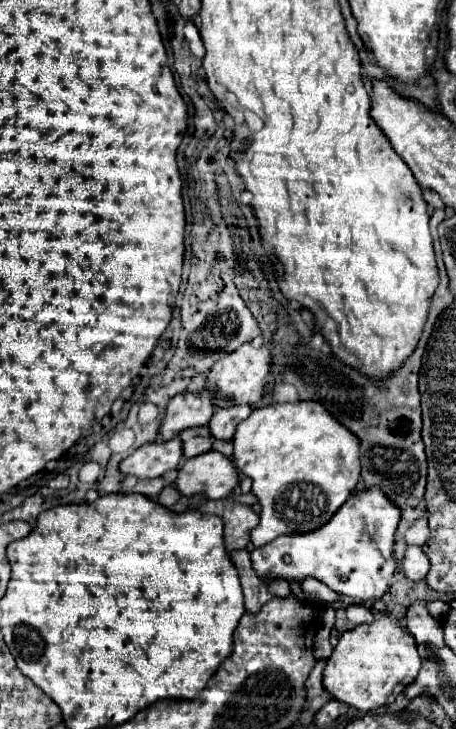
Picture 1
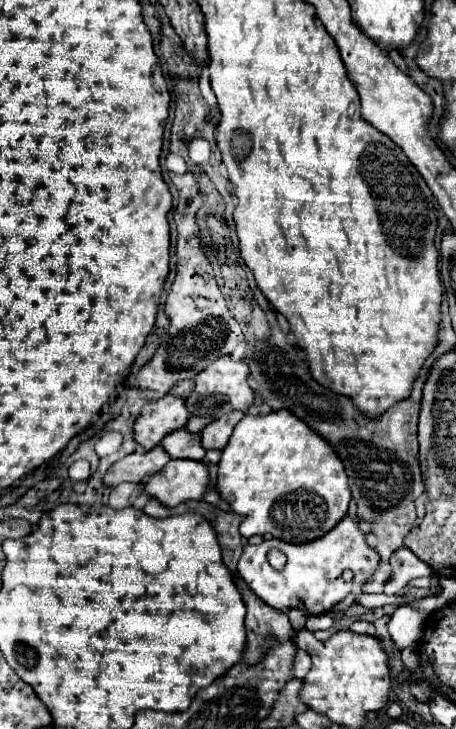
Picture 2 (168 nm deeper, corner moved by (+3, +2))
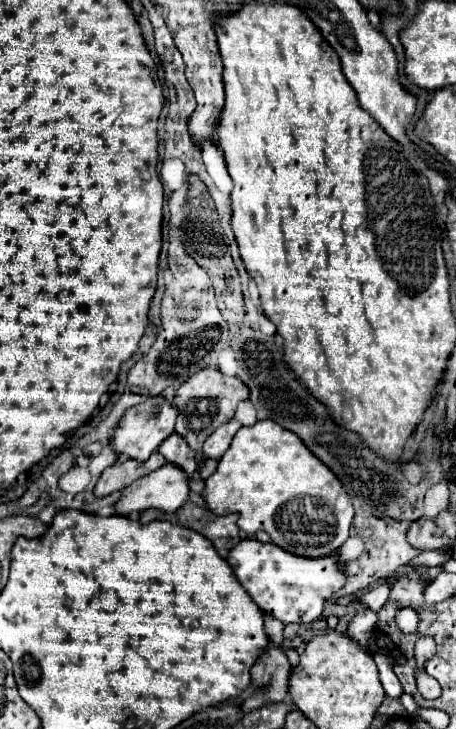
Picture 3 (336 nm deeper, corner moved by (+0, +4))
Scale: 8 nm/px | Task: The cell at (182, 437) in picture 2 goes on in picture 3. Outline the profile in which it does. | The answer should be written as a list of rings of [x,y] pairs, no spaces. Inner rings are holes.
[[[172,433],[160,447],[158,451],[166,457],[168,463],[174,463],[178,467],[182,467],[188,475],[192,475],[198,469],[196,463],[196,451],[186,443],[186,439],[178,433]]]

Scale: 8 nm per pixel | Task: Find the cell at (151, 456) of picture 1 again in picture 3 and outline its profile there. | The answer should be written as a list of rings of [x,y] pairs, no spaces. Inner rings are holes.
[[[154,451],[150,455],[150,459],[142,461],[142,463],[136,463],[136,459],[118,461],[112,467],[104,469],[104,473],[100,475],[100,479],[96,483],[94,495],[104,497],[104,495],[110,495],[112,491],[120,491],[120,489],[128,487],[130,483],[134,483],[136,479],[160,469],[164,463],[166,463],[166,459],[158,451]]]

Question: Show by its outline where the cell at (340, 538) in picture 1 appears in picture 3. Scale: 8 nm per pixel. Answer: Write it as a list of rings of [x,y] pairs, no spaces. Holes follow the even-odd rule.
[[[242,539],[228,555],[228,565],[258,607],[284,625],[312,623],[322,617],[326,601],[346,585],[346,569],[338,561],[338,551],[324,557],[300,557],[280,549],[274,543]]]

